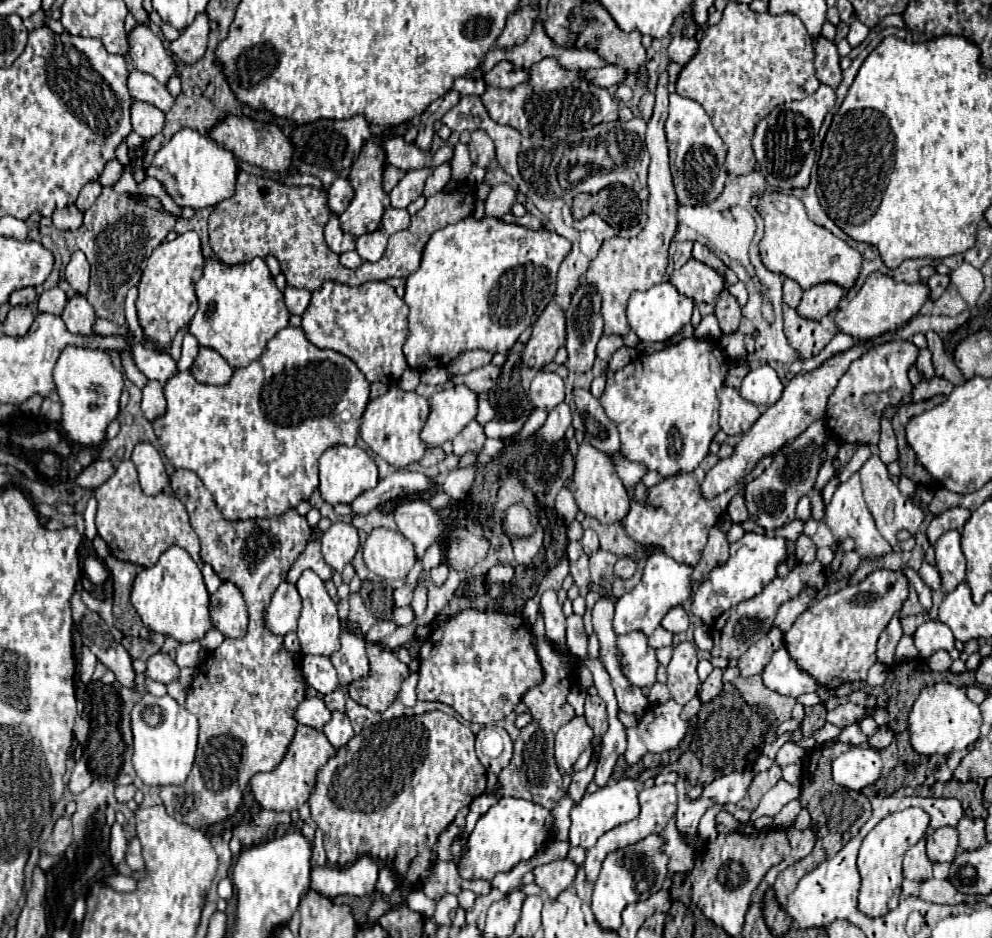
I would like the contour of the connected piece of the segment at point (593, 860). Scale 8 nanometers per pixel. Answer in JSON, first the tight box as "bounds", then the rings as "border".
{"bounds":[585,784,677,882],"border":[[[661,784],[661,786],[651,786],[651,788],[647,788],[647,790],[641,790],[641,792],[639,792],[639,804],[641,804],[641,814],[639,814],[639,818],[635,818],[635,820],[631,820],[631,822],[625,822],[625,824],[621,824],[621,826],[617,826],[617,828],[613,828],[613,830],[605,832],[605,834],[597,840],[597,844],[595,844],[591,850],[587,850],[585,872],[587,872],[587,880],[589,880],[589,882],[595,882],[595,880],[597,880],[597,874],[599,874],[599,870],[601,870],[601,862],[603,862],[603,858],[605,858],[609,852],[613,852],[613,850],[617,850],[617,848],[631,846],[631,844],[635,844],[635,842],[647,838],[647,836],[653,834],[653,832],[655,832],[655,834],[661,834],[661,832],[665,830],[667,822],[669,822],[669,820],[673,818],[673,814],[677,812],[677,788],[675,788],[675,784]]]}

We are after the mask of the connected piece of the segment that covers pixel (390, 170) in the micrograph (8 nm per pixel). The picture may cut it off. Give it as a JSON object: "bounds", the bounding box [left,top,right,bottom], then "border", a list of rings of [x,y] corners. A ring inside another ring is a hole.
{"bounds":[383,166,403,192],"border":[[[387,166],[385,174],[383,174],[383,188],[385,188],[385,192],[391,192],[401,178],[403,178],[403,170],[399,170],[395,166]]]}

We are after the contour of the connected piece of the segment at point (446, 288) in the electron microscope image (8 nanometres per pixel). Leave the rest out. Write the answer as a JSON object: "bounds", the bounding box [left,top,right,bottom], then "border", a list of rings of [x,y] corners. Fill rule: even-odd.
{"bounds":[403,218,571,370],"border":[[[463,218],[461,222],[453,224],[453,226],[445,226],[441,230],[437,230],[427,246],[425,246],[425,252],[423,252],[423,258],[421,258],[421,266],[417,272],[413,272],[409,278],[407,278],[407,284],[405,284],[405,302],[411,310],[409,314],[409,330],[411,330],[411,336],[407,338],[405,346],[403,346],[403,352],[405,352],[405,358],[407,358],[407,364],[415,370],[425,370],[425,368],[431,368],[431,366],[447,366],[455,356],[467,352],[467,350],[475,350],[475,348],[481,348],[481,350],[487,350],[491,354],[507,354],[513,344],[517,342],[517,338],[521,336],[521,332],[531,326],[539,316],[541,312],[545,310],[545,306],[553,300],[553,294],[555,294],[555,284],[557,284],[557,270],[559,270],[559,264],[563,262],[563,258],[571,252],[571,242],[565,240],[563,236],[551,232],[551,230],[529,230],[525,226],[519,226],[519,224],[507,224],[503,220],[497,220],[497,218],[483,218],[483,220],[475,220],[475,218]]]}

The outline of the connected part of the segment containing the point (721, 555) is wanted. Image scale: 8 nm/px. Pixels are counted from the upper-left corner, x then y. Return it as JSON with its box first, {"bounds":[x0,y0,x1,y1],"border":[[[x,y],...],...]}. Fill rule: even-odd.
{"bounds":[693,526,729,584],"border":[[[713,526],[713,530],[709,532],[709,542],[707,542],[707,546],[703,550],[703,556],[701,556],[699,564],[693,570],[693,582],[695,584],[705,582],[707,574],[713,568],[721,566],[723,562],[727,562],[727,558],[729,558],[729,542],[727,542],[727,536],[717,526]]]}

